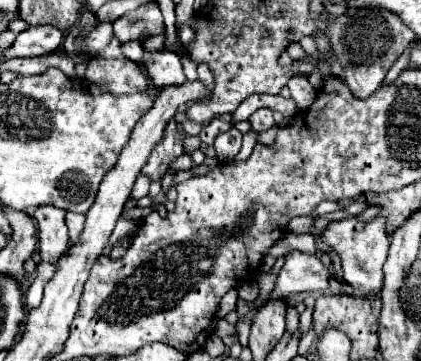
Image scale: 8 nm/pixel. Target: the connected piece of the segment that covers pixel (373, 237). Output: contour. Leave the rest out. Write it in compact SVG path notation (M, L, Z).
M360 216L332 220L320 234L320 238L338 252L342 260L342 278L356 290L356 294L366 296L382 290L382 266L390 248L390 236L386 234L386 218L374 216L370 222L360 220Z

